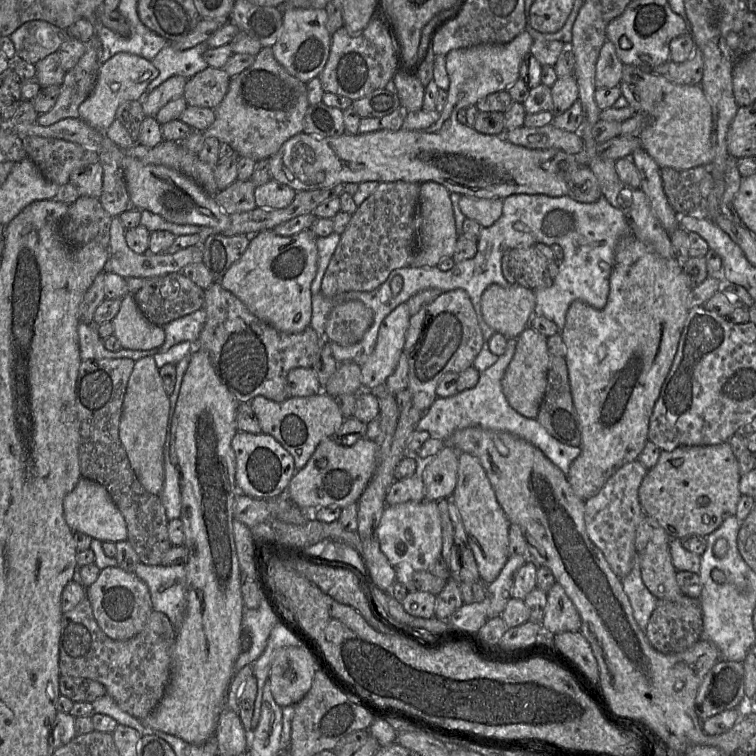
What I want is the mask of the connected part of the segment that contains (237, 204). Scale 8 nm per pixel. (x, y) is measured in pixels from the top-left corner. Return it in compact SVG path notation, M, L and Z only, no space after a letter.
M251 179L247 181L236 180L226 189L220 191L214 199L228 215L247 212L257 207L254 189L255 186Z

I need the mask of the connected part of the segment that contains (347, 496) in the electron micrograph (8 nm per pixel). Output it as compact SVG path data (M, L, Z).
M329 437L321 441L307 464L292 476L286 494L299 508L312 512L320 507L336 505L344 508L358 499L377 466L377 444L365 437L347 446Z

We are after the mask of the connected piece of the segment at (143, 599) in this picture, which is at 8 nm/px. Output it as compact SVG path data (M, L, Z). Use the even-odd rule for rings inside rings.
M118 566L102 569L96 581L86 587L86 597L100 629L111 639L125 641L137 635L146 625L153 610L147 585L134 573Z

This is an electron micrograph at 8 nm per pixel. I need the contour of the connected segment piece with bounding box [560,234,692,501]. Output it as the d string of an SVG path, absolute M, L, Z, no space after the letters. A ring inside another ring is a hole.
M633 234L623 237L615 248L609 285L604 308L596 309L585 302L573 301L560 331L565 345L570 391L582 436L582 451L569 468L568 481L576 496L584 501L598 494L619 468L637 460L644 449L653 408L677 352L692 290L681 261L659 256Z

